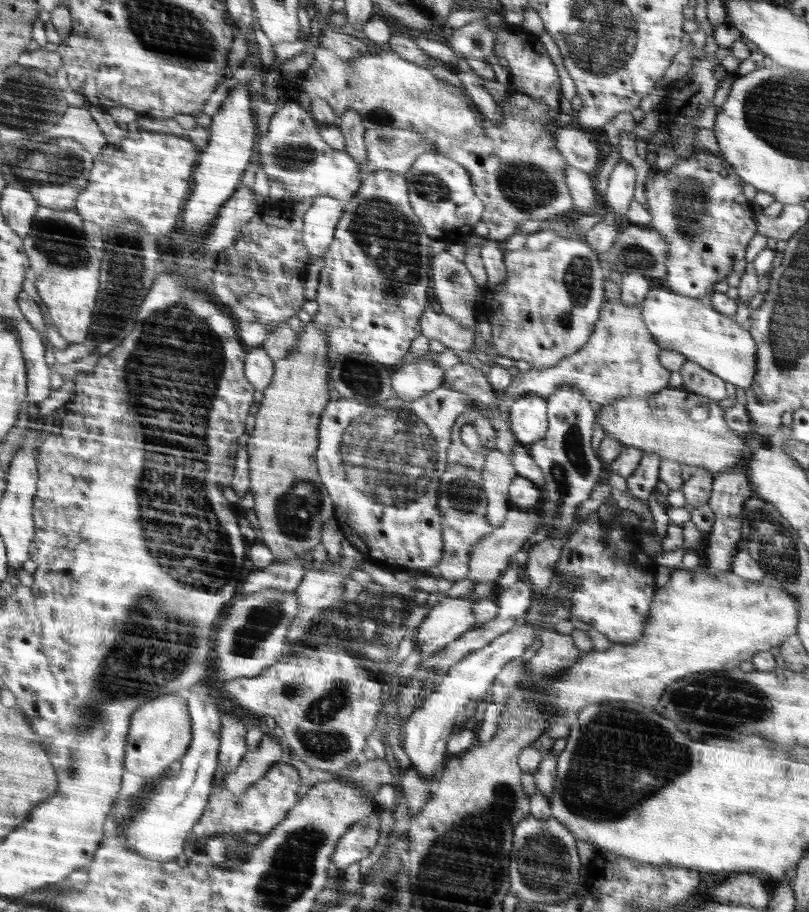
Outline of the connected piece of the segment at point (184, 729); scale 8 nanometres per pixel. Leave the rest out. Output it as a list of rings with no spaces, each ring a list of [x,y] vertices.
[[[172,693],[161,696],[140,706],[132,714],[128,738],[126,738],[126,758],[124,768],[138,777],[158,776],[174,760],[184,757],[192,744],[192,716],[184,694]]]

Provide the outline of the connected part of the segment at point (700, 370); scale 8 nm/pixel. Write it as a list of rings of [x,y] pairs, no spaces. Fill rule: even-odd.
[[[692,360],[684,361],[679,370],[683,376],[683,386],[686,391],[690,391],[720,402],[726,399],[726,381],[722,380],[712,371],[706,370],[697,362]]]

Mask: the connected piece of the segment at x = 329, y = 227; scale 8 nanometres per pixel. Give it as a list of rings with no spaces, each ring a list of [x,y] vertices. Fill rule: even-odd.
[[[322,196],[313,200],[310,209],[302,213],[304,217],[302,242],[314,260],[323,257],[329,250],[344,207],[345,201],[332,196]]]

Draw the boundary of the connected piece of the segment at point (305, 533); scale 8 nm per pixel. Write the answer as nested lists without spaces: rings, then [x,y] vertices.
[[[314,321],[305,323],[295,347],[287,357],[274,363],[271,383],[263,390],[264,397],[253,416],[253,427],[245,447],[249,457],[250,486],[254,507],[262,531],[263,543],[278,561],[306,556],[321,544],[321,526],[333,516],[333,502],[321,481],[316,455],[319,442],[319,422],[328,402],[328,345],[327,334]]]

